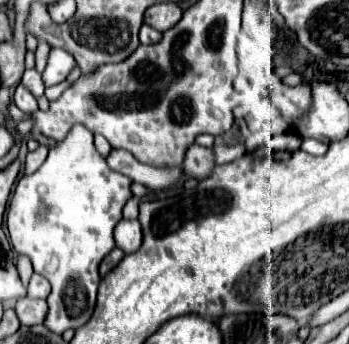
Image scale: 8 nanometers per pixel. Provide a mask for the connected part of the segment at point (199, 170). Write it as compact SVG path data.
M192 144L186 152L186 158L184 158L184 172L186 176L192 176L192 178L198 178L198 180L204 180L212 174L212 170L216 168L214 164L214 152L212 148L204 148L204 146L198 146L198 144Z

